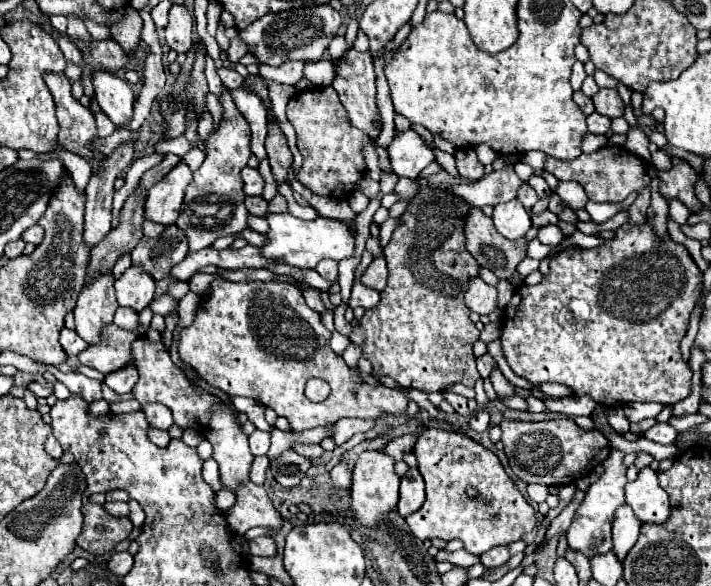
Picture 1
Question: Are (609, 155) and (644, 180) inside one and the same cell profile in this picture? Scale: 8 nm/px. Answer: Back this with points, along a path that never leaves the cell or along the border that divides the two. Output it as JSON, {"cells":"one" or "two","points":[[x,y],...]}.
{"cells":"one","points":[[623,166]]}

